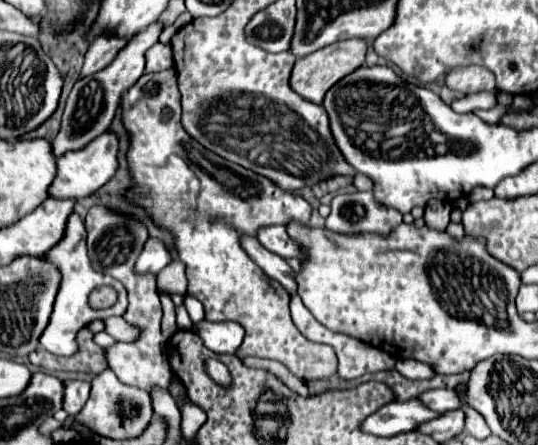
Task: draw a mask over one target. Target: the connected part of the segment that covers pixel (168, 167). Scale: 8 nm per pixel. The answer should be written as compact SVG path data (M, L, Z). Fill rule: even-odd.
M164 70L158 74L144 74L124 96L122 96L122 110L124 110L124 126L132 134L132 146L128 152L128 164L132 170L132 178L138 188L128 194L134 202L142 204L156 224L172 230L176 234L176 250L178 258L186 264L188 276L188 294L198 298L204 304L206 320L210 322L238 322L244 326L246 336L236 352L238 358L244 356L258 356L258 358L272 358L282 362L296 374L300 380L308 382L314 378L322 378L326 373L331 376L336 373L338 360L332 347L324 344L314 344L306 340L298 328L294 326L288 310L290 294L270 280L240 248L238 238L240 234L256 234L262 226L272 224L288 224L292 218L308 224L310 218L310 204L294 196L286 190L274 186L268 178L262 178L242 166L236 166L218 154L206 150L198 144L180 124L180 92L176 88L176 70Z

